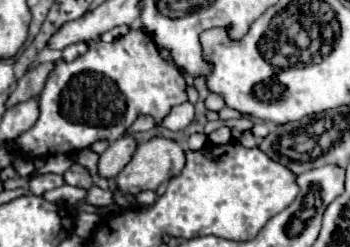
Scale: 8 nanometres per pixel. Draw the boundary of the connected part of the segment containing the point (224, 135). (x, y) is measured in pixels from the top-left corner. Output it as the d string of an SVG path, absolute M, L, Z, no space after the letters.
M224 124L222 128L214 130L208 138L212 140L212 144L228 144L228 142L232 142L232 130L230 130L230 126Z

